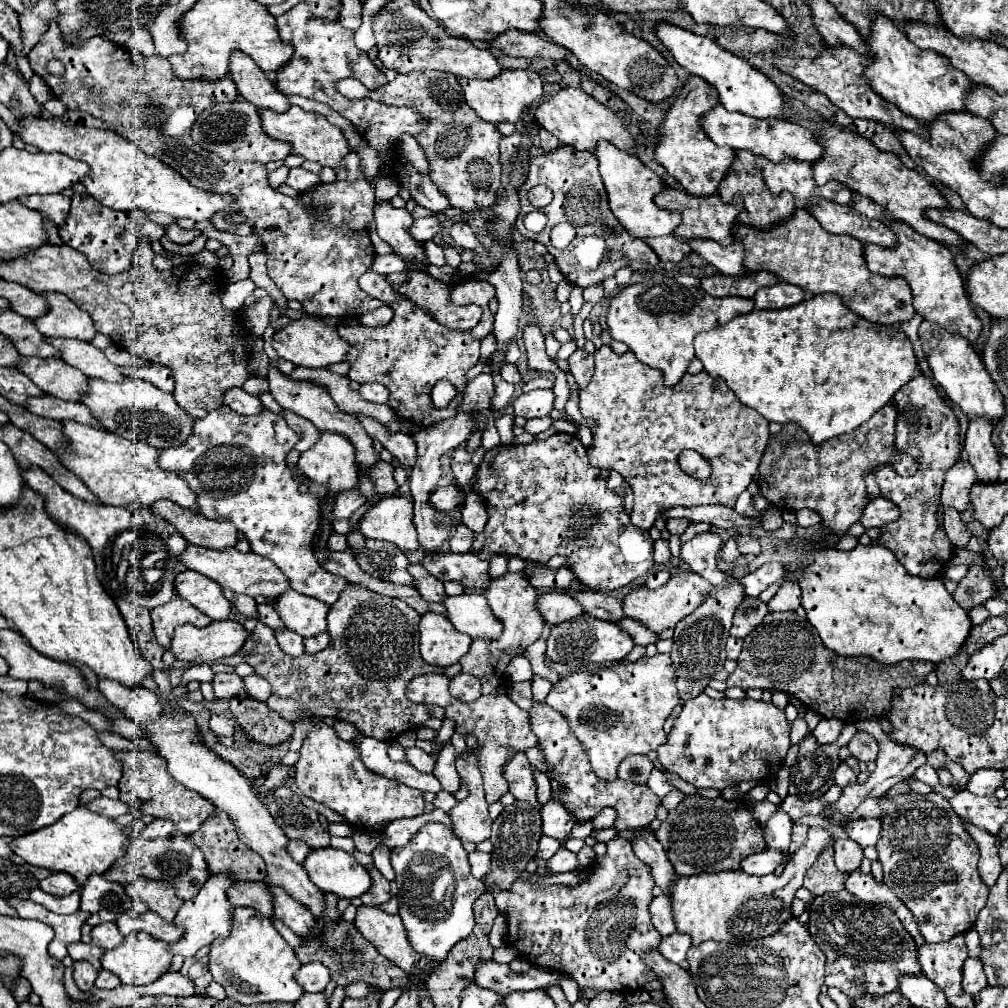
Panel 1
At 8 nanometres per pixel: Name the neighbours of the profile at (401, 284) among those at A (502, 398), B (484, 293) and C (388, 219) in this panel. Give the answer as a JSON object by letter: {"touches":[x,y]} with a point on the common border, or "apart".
{"A":"apart","B":{"touches":[456,304]},"C":{"touches":[416,268]}}

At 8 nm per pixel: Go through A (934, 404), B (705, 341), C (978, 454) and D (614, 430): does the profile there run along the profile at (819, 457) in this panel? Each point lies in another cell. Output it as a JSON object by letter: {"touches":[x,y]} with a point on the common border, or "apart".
{"A":{"touches":[896,449]},"B":{"touches":[835,436]},"C":"apart","D":{"touches":[761,458]}}

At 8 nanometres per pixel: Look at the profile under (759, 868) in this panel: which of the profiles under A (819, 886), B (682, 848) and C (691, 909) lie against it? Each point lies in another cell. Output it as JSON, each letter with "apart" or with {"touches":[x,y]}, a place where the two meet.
{"A":"apart","B":{"touches":[748,855]},"C":{"touches":[754,875]}}

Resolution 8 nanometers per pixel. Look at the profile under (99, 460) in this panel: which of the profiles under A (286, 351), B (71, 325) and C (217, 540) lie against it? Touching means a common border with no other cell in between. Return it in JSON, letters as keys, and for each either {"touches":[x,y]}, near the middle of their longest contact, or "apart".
{"A":"apart","B":"apart","C":{"touches":[177,505]}}

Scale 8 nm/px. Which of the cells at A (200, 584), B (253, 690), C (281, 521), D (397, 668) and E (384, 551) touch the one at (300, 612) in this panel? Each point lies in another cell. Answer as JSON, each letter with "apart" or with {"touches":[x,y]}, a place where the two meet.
{"A":"apart","B":"apart","C":{"touches":[311,596]},"D":{"touches":[326,619]},"E":"apart"}

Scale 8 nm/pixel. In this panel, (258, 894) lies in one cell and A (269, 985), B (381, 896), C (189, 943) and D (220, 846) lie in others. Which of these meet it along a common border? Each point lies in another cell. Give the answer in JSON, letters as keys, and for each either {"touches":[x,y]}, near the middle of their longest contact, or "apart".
{"A":{"touches":[254,909]},"B":"apart","C":{"touches":[226,895]},"D":{"touches":[250,880]}}

